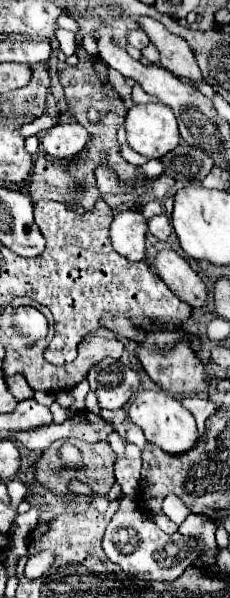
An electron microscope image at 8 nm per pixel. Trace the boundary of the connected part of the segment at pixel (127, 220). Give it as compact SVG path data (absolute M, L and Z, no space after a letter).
M124 210L114 216L110 226L110 238L118 254L126 256L128 260L144 260L146 236L148 236L148 220L140 212Z

